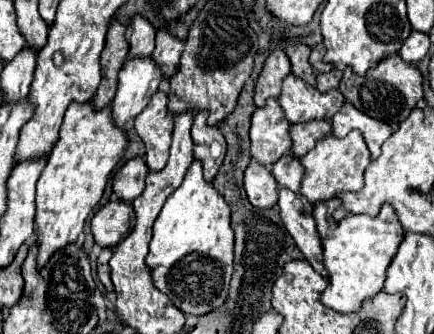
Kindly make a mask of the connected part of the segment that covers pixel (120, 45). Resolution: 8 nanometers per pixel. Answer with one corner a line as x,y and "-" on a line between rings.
114,19
106,33
106,47
100,55
102,81
100,81
98,93
94,97
94,109
104,109
114,99
116,83
118,83
118,69
126,61
126,49
128,49
128,41
126,41
124,33
126,33
126,27

